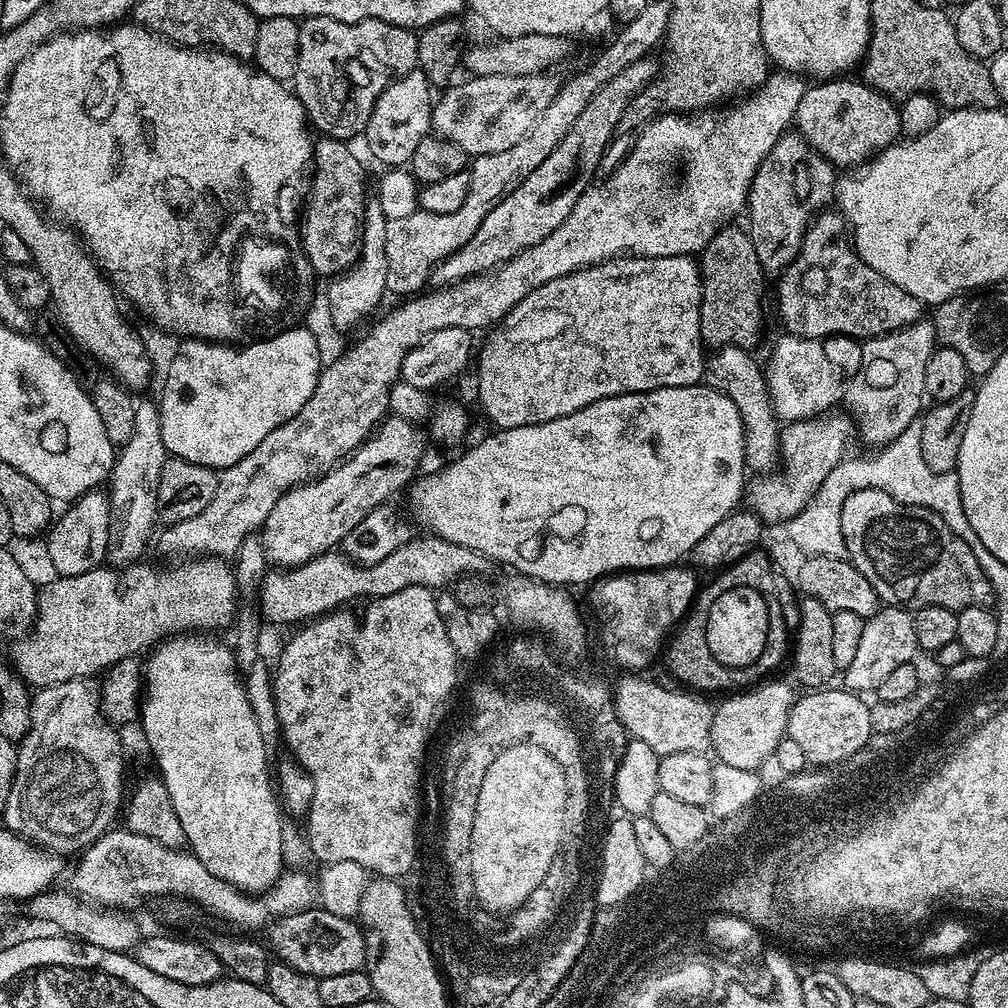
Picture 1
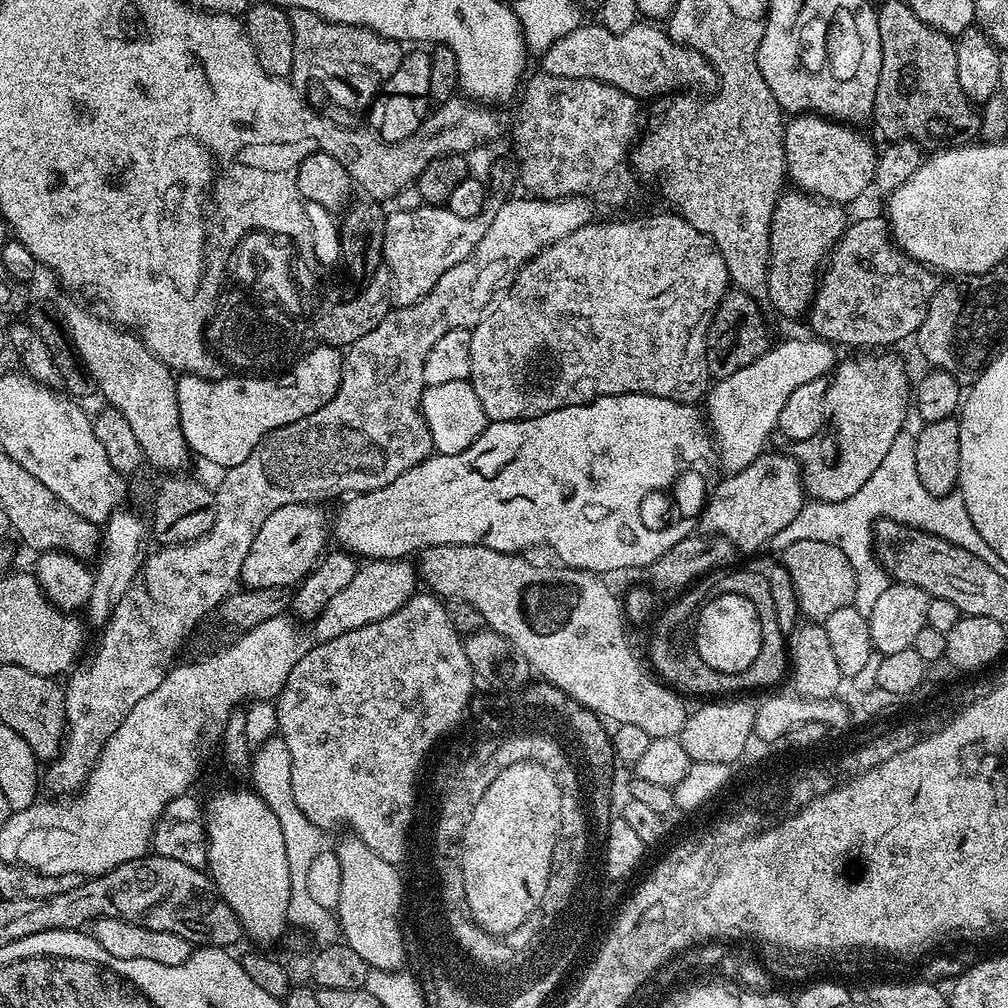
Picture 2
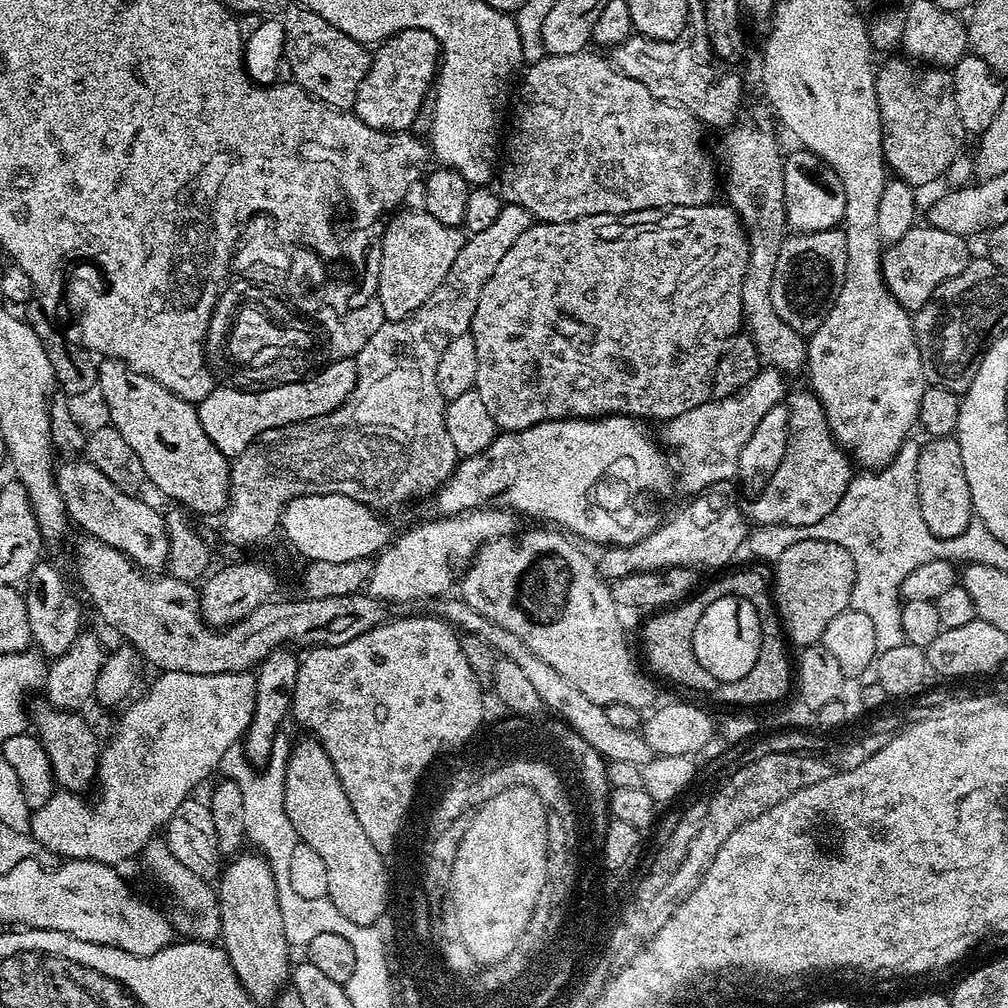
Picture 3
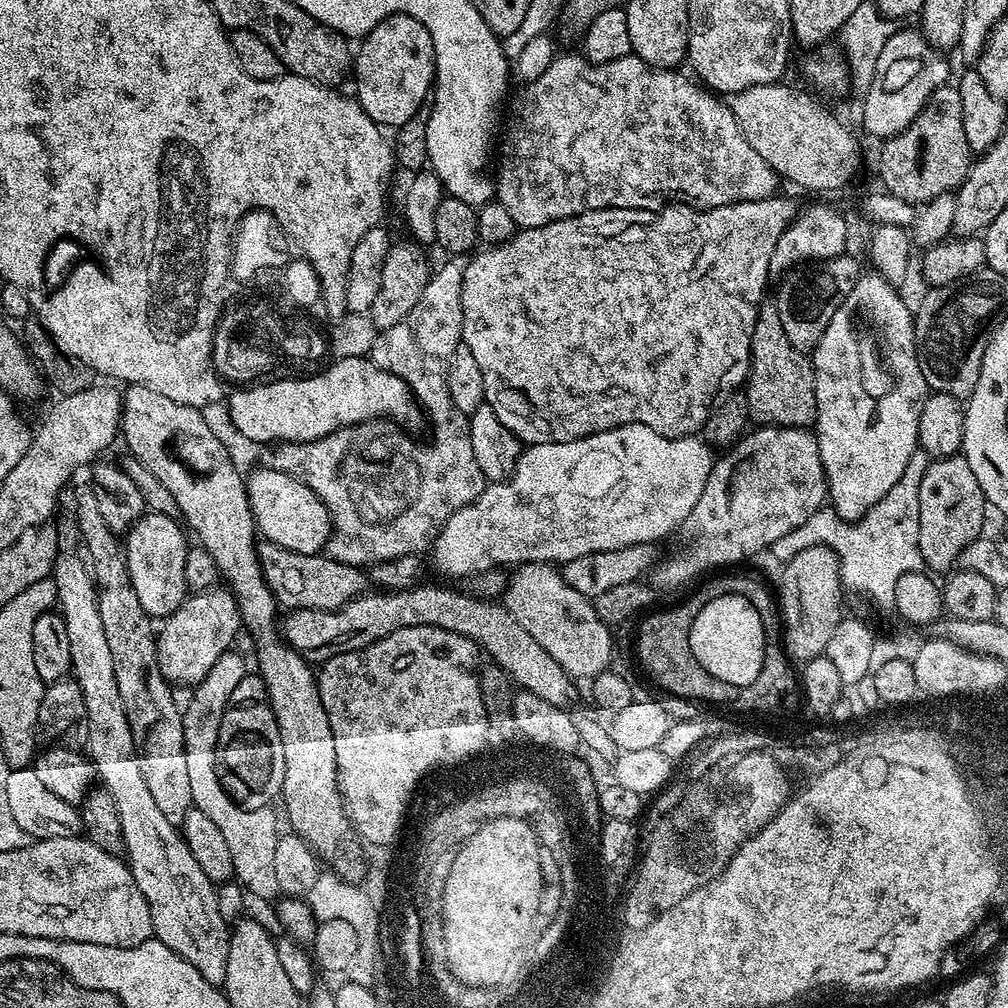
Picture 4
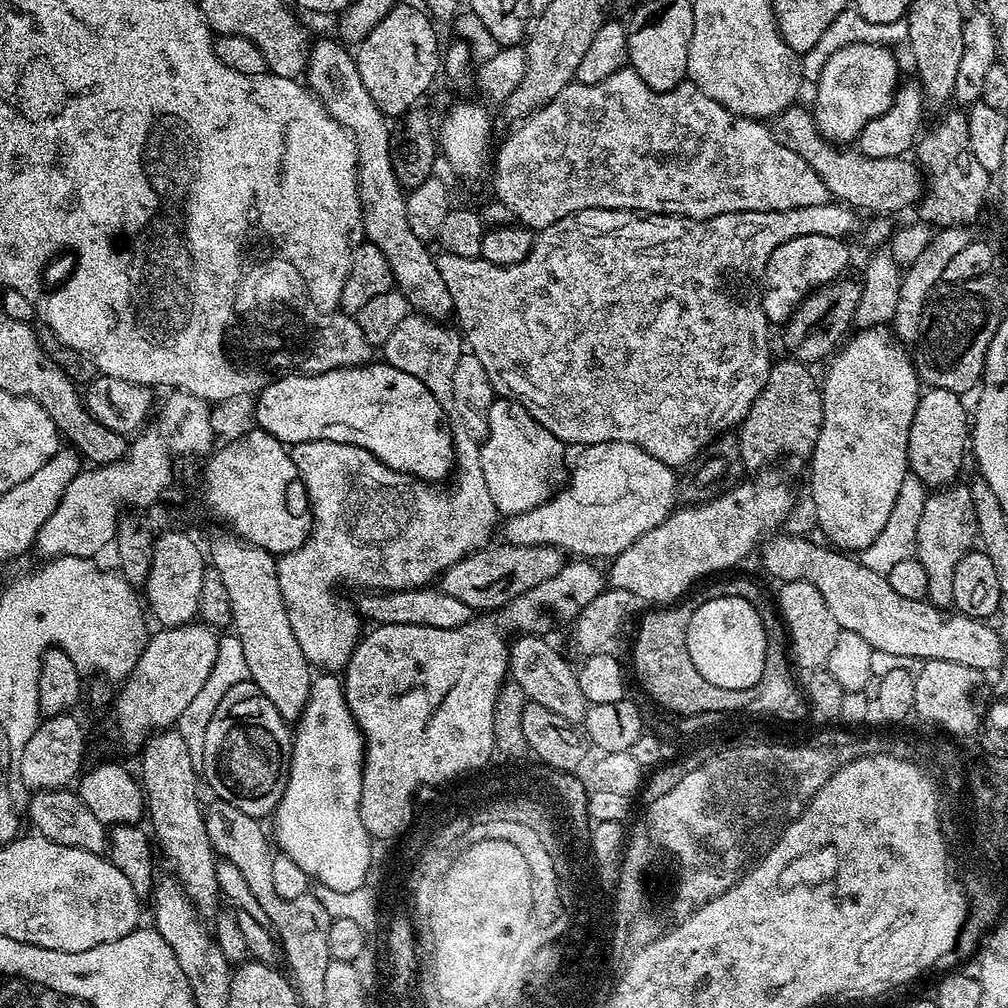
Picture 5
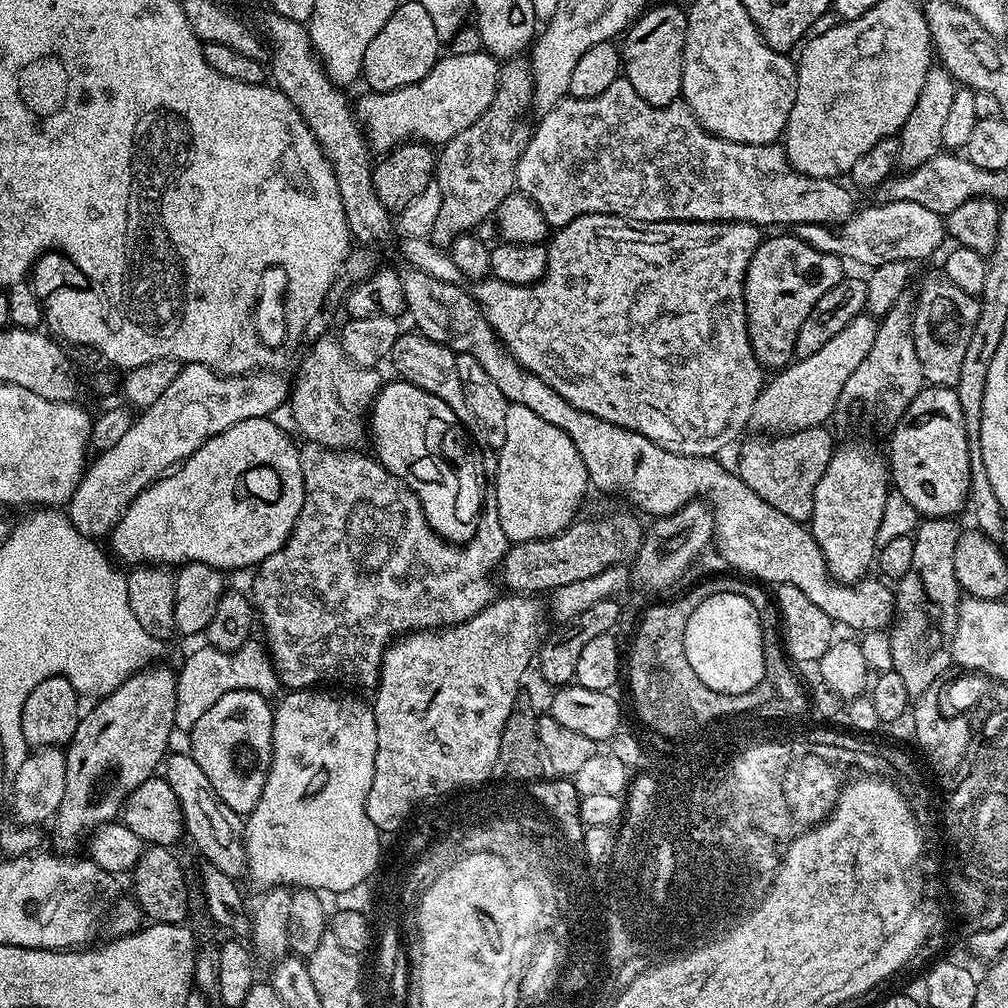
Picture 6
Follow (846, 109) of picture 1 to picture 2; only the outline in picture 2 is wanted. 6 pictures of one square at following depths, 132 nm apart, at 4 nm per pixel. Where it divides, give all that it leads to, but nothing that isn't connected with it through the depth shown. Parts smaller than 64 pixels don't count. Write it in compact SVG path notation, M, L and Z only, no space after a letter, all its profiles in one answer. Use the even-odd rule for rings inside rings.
M796 114L784 125L784 166L786 176L792 180L797 189L807 192L809 196L829 204L848 206L851 200L856 200L869 187L873 187L876 179L876 161L878 148L875 148L866 137L860 133L859 127L839 120L830 120L827 116L815 114Z

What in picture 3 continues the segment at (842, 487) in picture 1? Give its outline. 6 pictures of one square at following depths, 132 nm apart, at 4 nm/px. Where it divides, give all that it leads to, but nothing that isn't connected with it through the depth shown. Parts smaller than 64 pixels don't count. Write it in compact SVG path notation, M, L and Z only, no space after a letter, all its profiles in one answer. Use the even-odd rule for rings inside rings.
M909 438L885 468L853 475L846 494L842 494L842 502L838 502L822 522L814 522L814 526L762 524L749 531L746 541L746 552L756 560L768 562L777 560L782 550L794 546L794 542L799 540L825 540L842 546L842 550L854 558L856 571L850 606L858 610L858 614L866 614L866 618L870 618L874 625L877 653L905 643L900 613L903 579L918 566L949 555L949 541L940 540L929 531L919 509L915 471L921 445L920 440Z

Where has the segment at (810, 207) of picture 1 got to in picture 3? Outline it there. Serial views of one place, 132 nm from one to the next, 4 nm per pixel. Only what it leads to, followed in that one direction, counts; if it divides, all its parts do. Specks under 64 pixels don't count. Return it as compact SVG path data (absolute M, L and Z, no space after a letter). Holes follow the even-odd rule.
M843 227L789 235L782 242L782 250L778 250L778 266L774 270L774 282L770 282L770 299L774 302L774 310L778 310L778 318L782 318L782 322L800 336L811 336L818 326L822 326L822 322L826 322L826 314L830 314L845 278L846 234Z

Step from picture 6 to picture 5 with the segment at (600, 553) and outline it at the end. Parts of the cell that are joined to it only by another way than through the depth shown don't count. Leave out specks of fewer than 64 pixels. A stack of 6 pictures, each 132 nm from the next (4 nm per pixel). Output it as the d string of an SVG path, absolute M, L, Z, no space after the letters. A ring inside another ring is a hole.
M499 543L470 552L454 566L446 569L438 580L439 591L450 594L450 598L458 598L467 608L473 610L503 609L514 598L526 594L526 590L534 590L534 586L546 582L546 578L558 574L558 570L566 563L565 553L553 548L551 544L522 546Z

